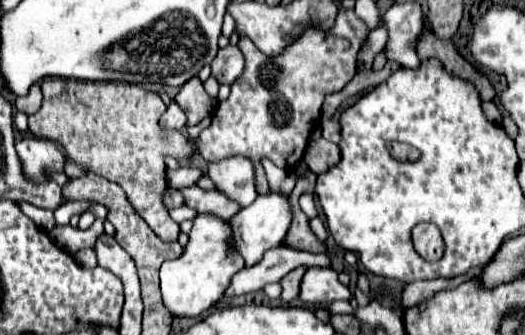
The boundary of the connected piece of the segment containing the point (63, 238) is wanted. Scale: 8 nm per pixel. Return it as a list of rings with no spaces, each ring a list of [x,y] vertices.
[[[97,218],[90,226],[89,230],[75,229],[71,224],[67,226],[55,226],[51,230],[51,238],[63,248],[67,250],[71,256],[75,256],[79,250],[83,248],[93,248],[97,242],[97,236],[103,232],[105,218]]]

